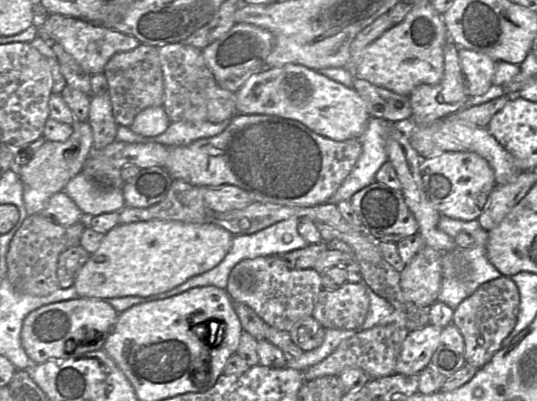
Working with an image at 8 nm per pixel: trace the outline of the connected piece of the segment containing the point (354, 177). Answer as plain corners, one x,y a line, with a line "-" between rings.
370,118
359,140
362,153
349,175
326,202
338,204
350,199
356,192
375,181
379,168
388,160
387,137
393,127
408,135
412,132
411,121
391,122
381,118

